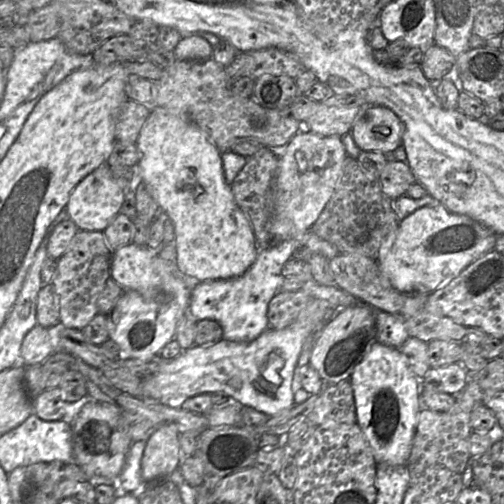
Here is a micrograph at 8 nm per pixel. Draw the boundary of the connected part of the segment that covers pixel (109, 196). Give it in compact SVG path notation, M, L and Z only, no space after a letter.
M103 165L86 176L72 191L65 207L67 218L82 231L103 232L120 213L126 190L118 183L110 168Z

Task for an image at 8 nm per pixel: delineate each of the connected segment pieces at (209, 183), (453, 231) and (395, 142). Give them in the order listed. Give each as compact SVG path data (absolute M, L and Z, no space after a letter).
M160 106L151 108L136 142L142 182L154 191L160 213L169 218L175 229L175 262L186 278L198 281L230 279L245 273L258 255L258 245L252 226L235 202L231 187L225 181L221 152L205 131L183 114L173 114Z
M441 203L424 206L401 220L388 253L376 260L400 293L431 293L456 278L467 266L494 250L497 236L472 218L450 212Z
M369 106L359 114L349 133L361 151L390 155L402 145L404 125L389 108Z

